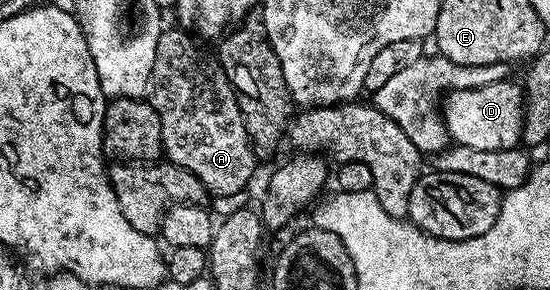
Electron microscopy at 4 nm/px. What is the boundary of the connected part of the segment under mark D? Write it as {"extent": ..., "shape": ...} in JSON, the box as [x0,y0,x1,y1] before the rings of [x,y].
{"extent":[444,80,524,149],"shape":[[[513,80],[493,82],[475,90],[455,90],[444,102],[446,130],[457,145],[468,148],[515,149],[522,142],[523,117],[524,90]]]}

